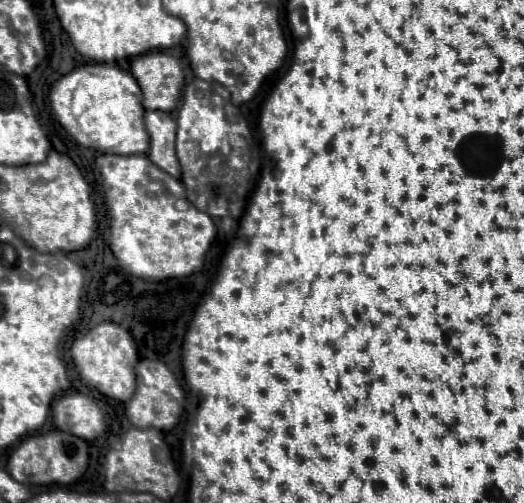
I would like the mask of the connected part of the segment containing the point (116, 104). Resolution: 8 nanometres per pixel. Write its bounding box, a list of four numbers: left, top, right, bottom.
[50,63,150,154]

